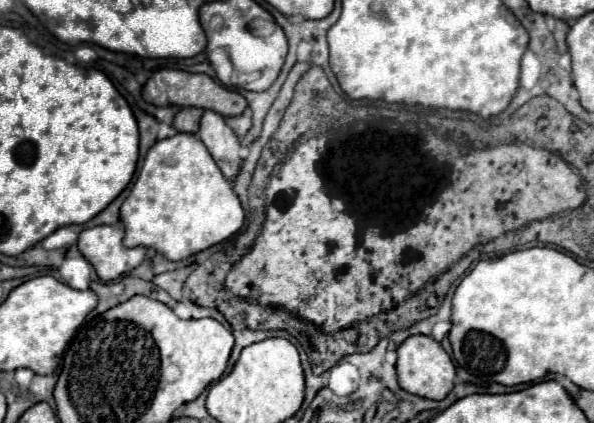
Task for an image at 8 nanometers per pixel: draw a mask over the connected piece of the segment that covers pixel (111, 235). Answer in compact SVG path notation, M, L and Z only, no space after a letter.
M99 225L79 233L77 241L83 257L95 267L101 281L113 281L141 265L145 247L125 247L121 225Z

